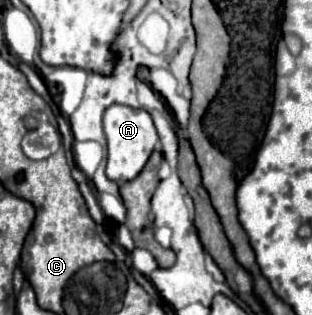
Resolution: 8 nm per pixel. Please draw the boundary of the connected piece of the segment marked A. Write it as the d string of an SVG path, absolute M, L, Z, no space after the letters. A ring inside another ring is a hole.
M113 104L105 110L103 130L107 136L107 178L115 182L133 180L145 166L149 154L157 144L157 130L147 110L137 110L123 104Z

